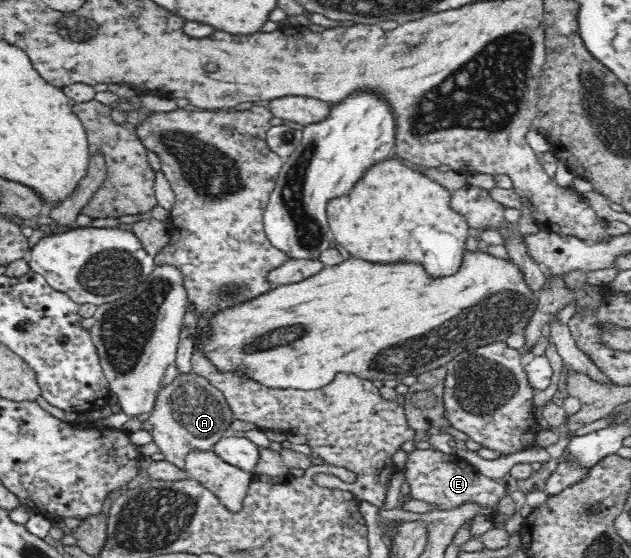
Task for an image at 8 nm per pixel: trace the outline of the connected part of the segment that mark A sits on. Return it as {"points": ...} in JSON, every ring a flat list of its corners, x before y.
{"points":[[193,370,187,373,179,371,171,382,160,387,149,413,145,420,128,420,119,429,127,434,147,431,159,447,159,457,182,470,185,470,185,456,189,450,213,449,229,433,231,423,236,419,223,392]]}

